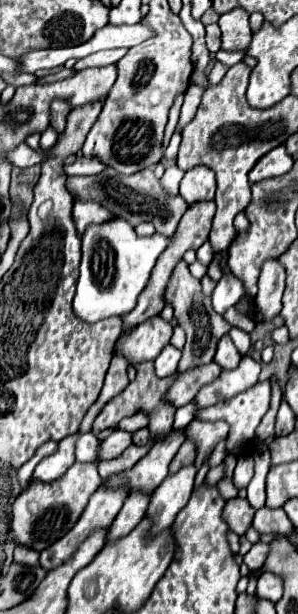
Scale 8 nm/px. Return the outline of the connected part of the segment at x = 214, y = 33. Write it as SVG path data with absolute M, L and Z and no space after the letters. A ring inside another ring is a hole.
M218 25L206 27L206 45L210 53L216 53L220 49L220 27Z

